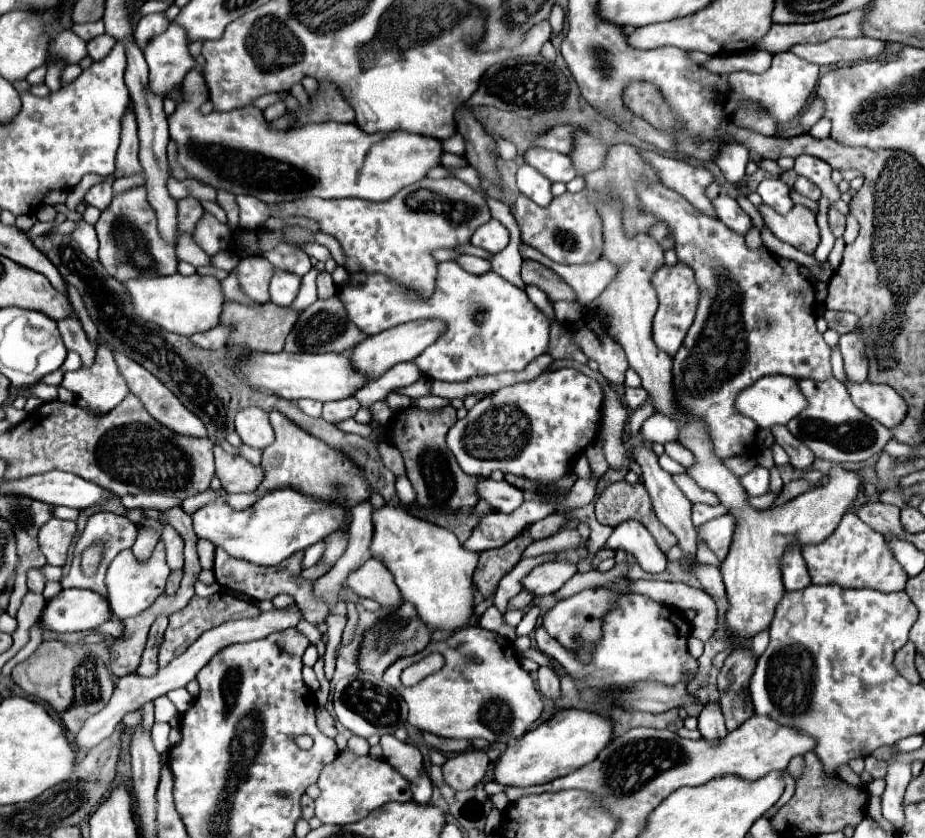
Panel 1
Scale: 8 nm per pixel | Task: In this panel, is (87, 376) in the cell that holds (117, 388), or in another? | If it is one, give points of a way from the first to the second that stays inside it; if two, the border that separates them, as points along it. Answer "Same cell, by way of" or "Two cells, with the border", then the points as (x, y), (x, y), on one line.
Same cell, by way of (94, 392)

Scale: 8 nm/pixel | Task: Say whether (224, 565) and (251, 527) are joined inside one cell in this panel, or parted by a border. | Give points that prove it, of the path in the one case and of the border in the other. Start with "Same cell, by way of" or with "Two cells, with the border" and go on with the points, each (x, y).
Two cells, with the border (216, 548), (223, 549), (223, 551), (226, 551), (235, 559), (254, 563), (259, 567), (275, 567), (275, 565), (279, 565), (287, 557), (300, 552)

